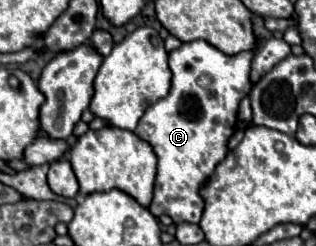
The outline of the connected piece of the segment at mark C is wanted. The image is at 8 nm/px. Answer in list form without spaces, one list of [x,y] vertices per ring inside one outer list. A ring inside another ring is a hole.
[[[204,40],[196,42],[186,42],[178,50],[170,52],[170,70],[172,70],[172,88],[166,98],[158,100],[156,104],[148,106],[144,116],[140,118],[136,126],[136,134],[146,140],[152,148],[154,154],[158,156],[158,172],[156,172],[156,182],[154,182],[154,200],[148,206],[148,210],[154,216],[168,214],[174,224],[190,222],[198,224],[204,212],[204,198],[200,196],[200,190],[206,186],[208,178],[214,176],[216,166],[228,156],[228,140],[234,134],[236,122],[238,122],[238,104],[242,96],[250,92],[250,62],[254,58],[254,52],[242,52],[238,56],[226,56],[220,50],[212,48]],[[200,74],[210,74],[216,82],[212,86],[202,88],[198,86],[198,76]]]

